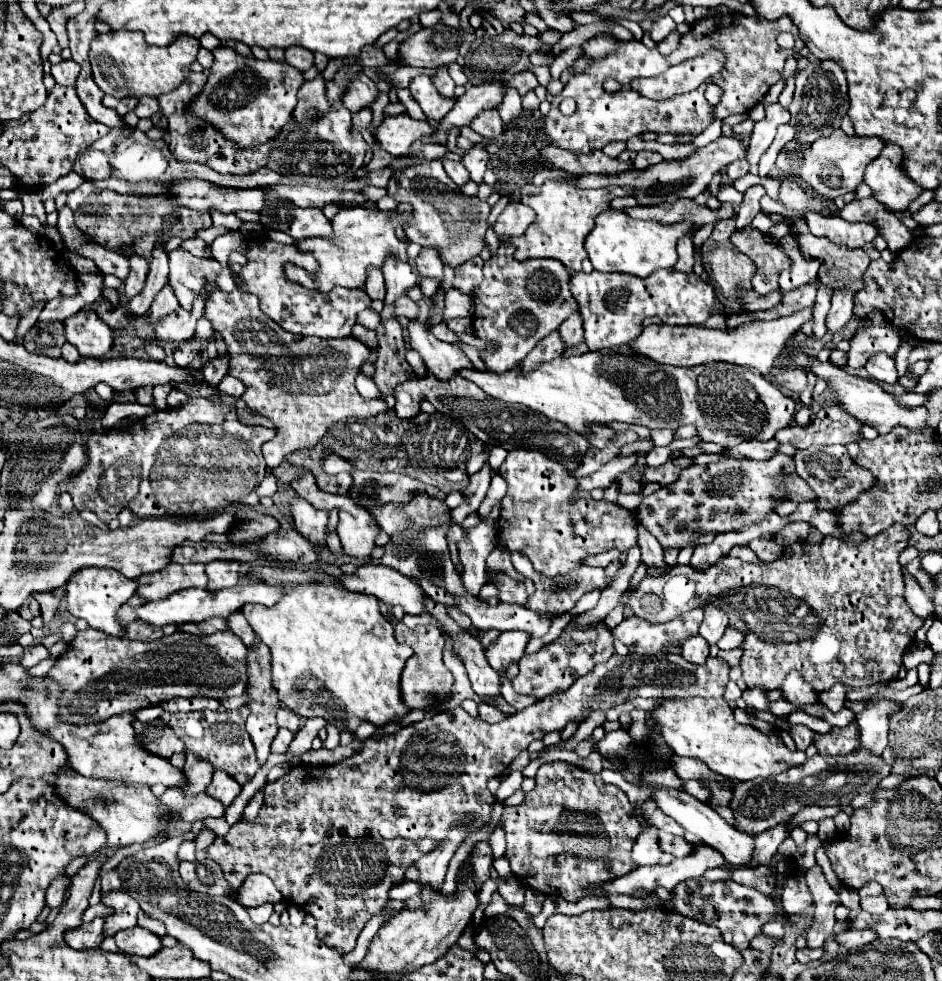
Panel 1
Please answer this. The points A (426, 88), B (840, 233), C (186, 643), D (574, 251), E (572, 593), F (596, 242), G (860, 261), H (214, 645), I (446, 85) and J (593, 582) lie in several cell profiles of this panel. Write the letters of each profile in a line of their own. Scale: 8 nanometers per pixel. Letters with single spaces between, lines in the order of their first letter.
A
B
C H
D
E J
F
G
I

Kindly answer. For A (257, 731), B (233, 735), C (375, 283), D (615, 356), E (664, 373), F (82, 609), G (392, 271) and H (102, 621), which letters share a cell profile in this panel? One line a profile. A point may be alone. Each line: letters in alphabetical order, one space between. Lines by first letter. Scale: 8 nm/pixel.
A
B
C
D E
F H
G

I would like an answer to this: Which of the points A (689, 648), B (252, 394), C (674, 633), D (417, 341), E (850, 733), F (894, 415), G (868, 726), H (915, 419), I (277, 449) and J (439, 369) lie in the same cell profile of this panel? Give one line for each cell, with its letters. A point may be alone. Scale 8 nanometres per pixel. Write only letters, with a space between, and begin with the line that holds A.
A
B I
C
D J
E
F H
G

